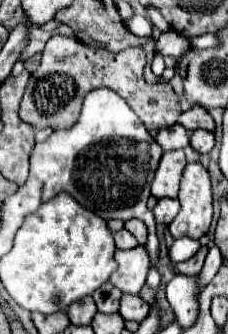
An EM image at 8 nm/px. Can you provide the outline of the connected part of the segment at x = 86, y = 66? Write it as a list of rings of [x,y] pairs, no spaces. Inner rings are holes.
[[[54,34],[46,42],[42,60],[26,84],[26,92],[20,102],[20,120],[34,128],[70,128],[78,122],[84,94],[92,88],[106,86],[128,102],[150,132],[174,126],[178,122],[178,114],[182,112],[178,96],[170,84],[146,84],[142,78],[144,66],[146,56],[142,48],[128,48],[114,54],[100,46],[88,46],[76,38]]]

